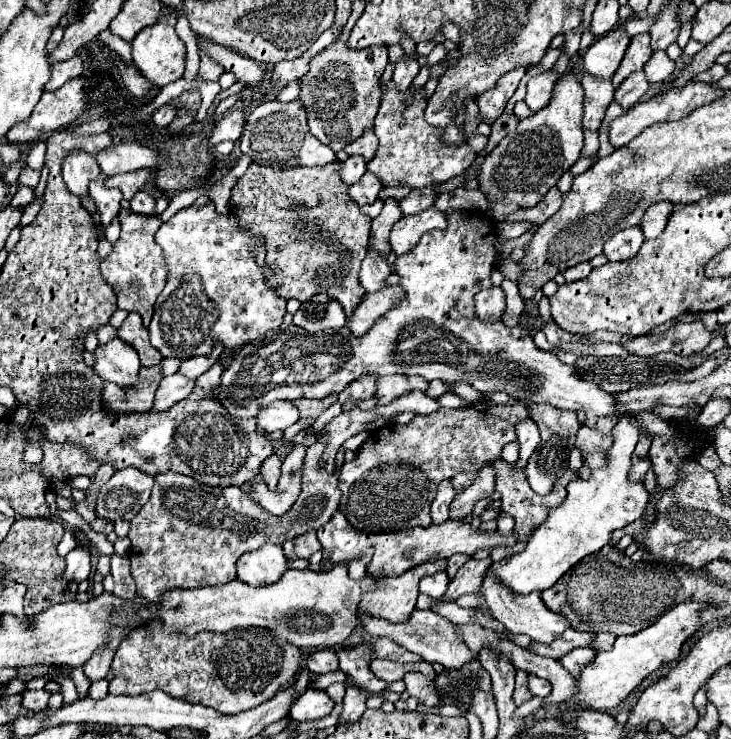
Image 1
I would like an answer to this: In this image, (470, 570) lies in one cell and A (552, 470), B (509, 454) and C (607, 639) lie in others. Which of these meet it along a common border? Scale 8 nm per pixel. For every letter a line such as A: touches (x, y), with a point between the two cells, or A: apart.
A: apart
B: apart
C: apart

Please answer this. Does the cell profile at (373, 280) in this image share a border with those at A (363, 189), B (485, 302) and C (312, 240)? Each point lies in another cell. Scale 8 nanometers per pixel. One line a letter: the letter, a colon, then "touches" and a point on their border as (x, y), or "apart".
A: apart
B: apart
C: touches (358, 274)

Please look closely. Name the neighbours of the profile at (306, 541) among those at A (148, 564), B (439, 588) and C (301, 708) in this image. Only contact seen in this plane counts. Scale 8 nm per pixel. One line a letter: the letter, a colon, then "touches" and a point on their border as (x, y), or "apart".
A: touches (299, 535)
B: apart
C: apart

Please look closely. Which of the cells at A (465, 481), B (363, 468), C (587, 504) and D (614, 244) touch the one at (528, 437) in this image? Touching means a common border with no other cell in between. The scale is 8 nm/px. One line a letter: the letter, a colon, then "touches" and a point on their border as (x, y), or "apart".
A: apart
B: touches (517, 425)
C: apart
D: apart

